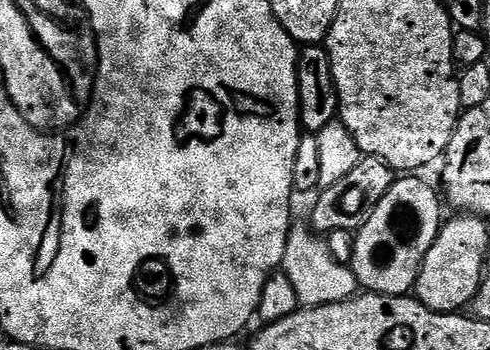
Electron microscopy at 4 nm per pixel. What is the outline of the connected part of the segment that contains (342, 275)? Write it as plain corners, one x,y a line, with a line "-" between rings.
291,224
290,238
280,266
292,287
296,287
299,306
315,309
318,305
335,305
350,300
360,289
353,268
340,264
332,255
329,244
309,224
306,225

